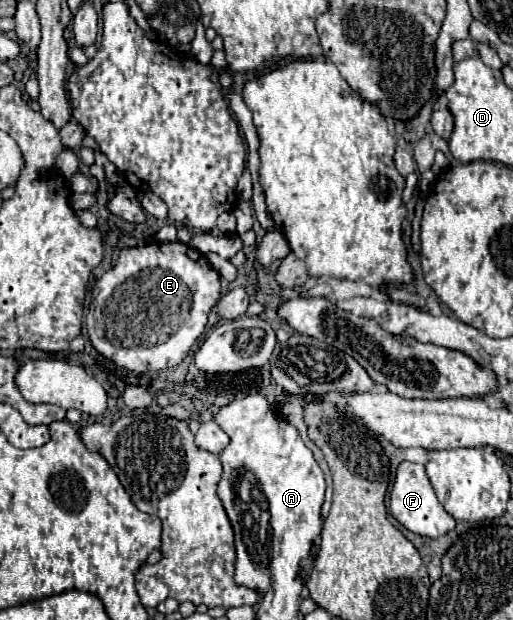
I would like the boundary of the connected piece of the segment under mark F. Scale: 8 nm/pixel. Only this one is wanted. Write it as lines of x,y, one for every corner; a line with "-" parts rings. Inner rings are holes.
403,460
397,466
393,490
389,496
389,512
407,530
411,530
419,536
425,536
425,538
439,538
455,528
455,520
451,518
451,514
441,506
441,502
435,496
435,490
425,474
425,466
407,462
407,460

